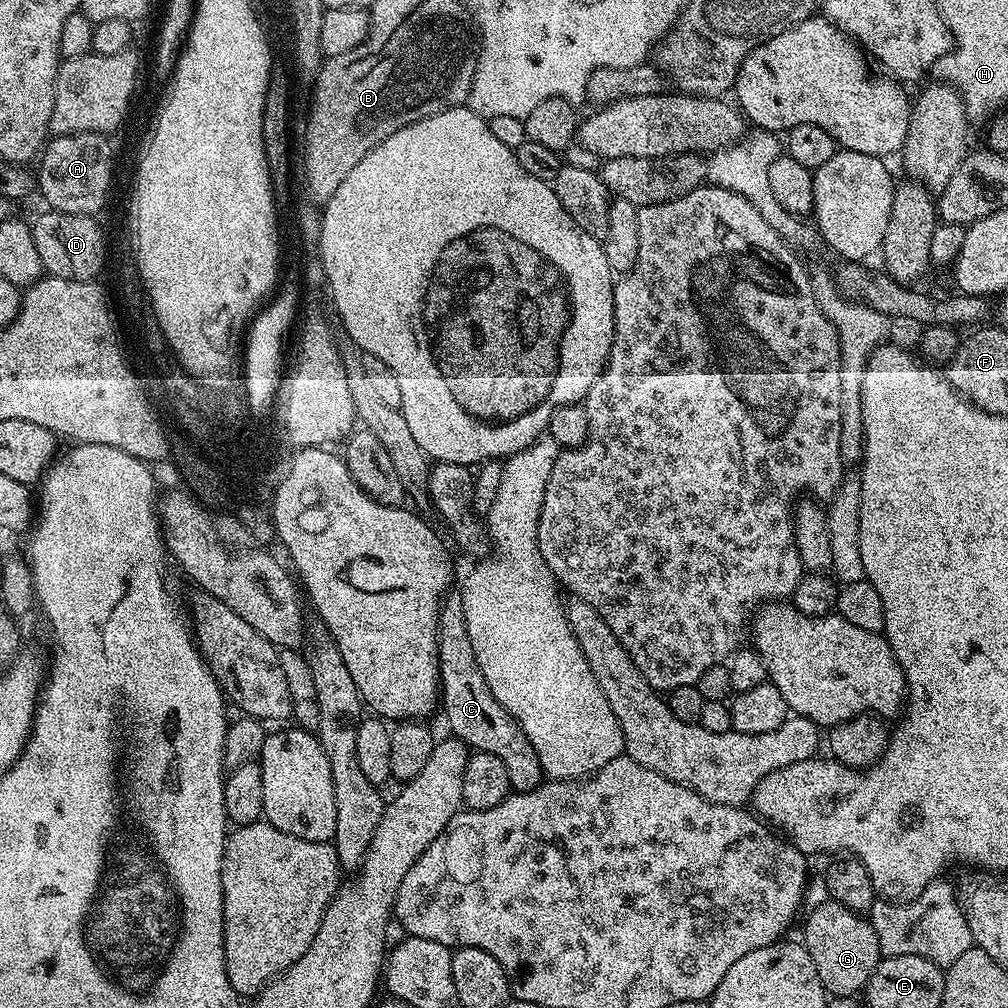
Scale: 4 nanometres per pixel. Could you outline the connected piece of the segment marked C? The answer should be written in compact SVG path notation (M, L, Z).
M449 591L440 603L436 642L440 704L442 712L444 708L444 720L452 731L449 733L463 744L471 745L475 751L502 758L502 766L506 766L506 774L512 783L512 792L533 792L546 780L542 762L538 762L538 754L534 746L530 746L530 738L526 738L520 723L501 706L494 694L490 694L490 686L486 686L486 678L482 678L478 658L474 658L474 646L470 646L464 597L459 591Z

